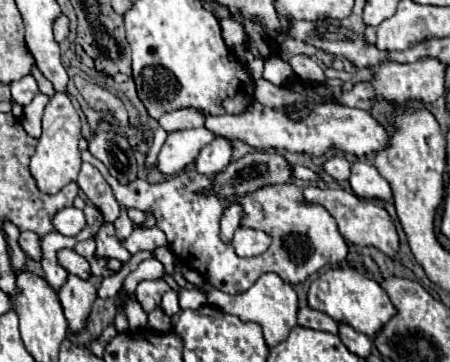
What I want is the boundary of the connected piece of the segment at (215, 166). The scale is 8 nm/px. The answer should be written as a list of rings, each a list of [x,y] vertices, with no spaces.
[[[215,138],[195,158],[195,170],[199,174],[217,174],[231,162],[231,142],[227,138]]]

